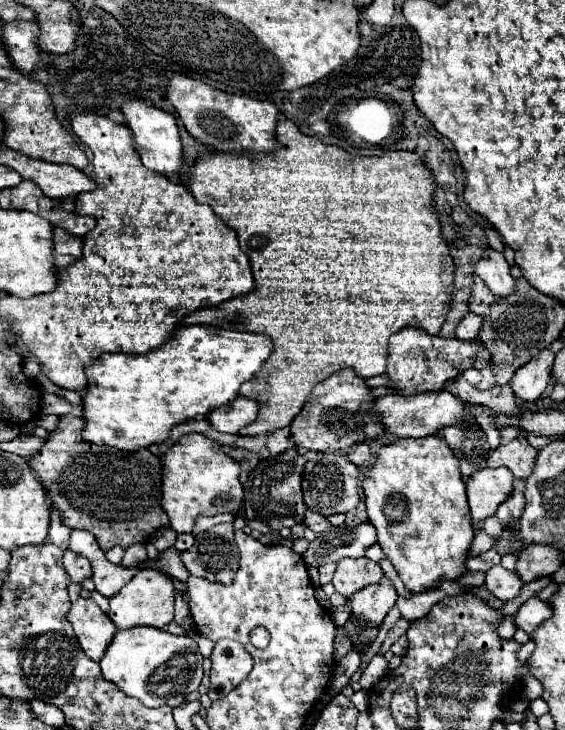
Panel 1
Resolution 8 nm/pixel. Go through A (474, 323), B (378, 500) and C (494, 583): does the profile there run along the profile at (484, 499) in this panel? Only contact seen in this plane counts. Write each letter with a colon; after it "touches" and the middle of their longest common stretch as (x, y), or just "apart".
A: apart
B: touches (467, 502)
C: apart

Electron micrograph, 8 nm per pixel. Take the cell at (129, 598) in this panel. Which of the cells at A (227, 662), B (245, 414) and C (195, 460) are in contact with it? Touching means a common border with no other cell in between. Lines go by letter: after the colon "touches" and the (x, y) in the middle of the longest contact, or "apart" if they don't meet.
A: apart
B: apart
C: apart

